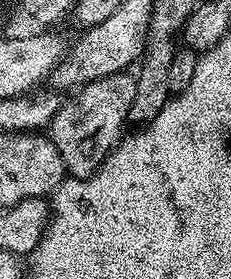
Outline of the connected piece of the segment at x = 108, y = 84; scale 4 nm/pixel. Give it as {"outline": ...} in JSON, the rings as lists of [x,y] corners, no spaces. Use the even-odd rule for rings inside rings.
{"outline":[[[129,72],[103,76],[99,80],[88,82],[70,97],[74,97],[70,102],[66,101],[64,103],[61,111],[49,121],[47,137],[53,141],[55,148],[59,148],[59,156],[63,156],[63,164],[72,177],[90,178],[105,163],[105,158],[113,151],[113,147],[121,141],[123,131],[126,129],[126,127],[124,128],[125,122],[130,121],[129,110],[135,100],[136,83],[136,77]]]}

